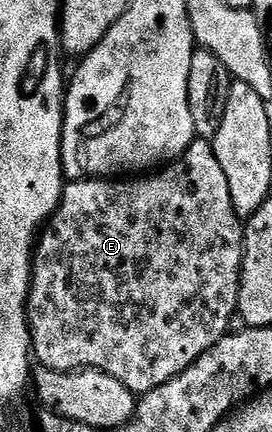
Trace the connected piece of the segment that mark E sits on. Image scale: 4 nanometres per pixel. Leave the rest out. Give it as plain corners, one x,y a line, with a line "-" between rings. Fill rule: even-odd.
196,140
180,158
168,162
154,172
142,176
127,176
122,180
84,178
64,185
63,195
54,216
48,218
35,244
31,263
31,291
27,297
27,323
31,326
31,349
36,363
44,370
69,372
70,370
100,370
125,384
136,396
153,392
181,372
188,370
213,344
223,339
232,329
231,317
239,308
239,278
243,274
244,223
233,208
229,196
229,180
217,164
210,141

